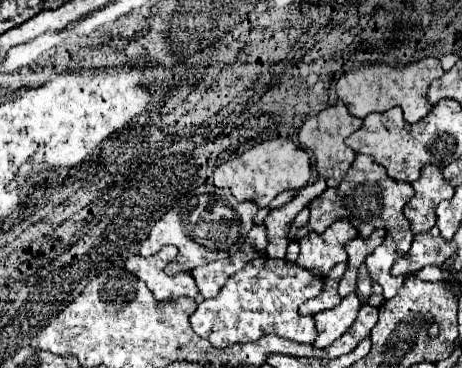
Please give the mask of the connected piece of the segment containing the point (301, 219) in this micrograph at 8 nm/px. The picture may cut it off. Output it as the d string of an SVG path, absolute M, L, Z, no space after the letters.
M304 207L298 215L296 215L296 219L290 223L290 227L288 227L288 239L292 241L292 239L296 239L296 233L298 233L298 229L300 227L304 227L306 223L308 223L308 219L310 219L310 209L308 207Z

